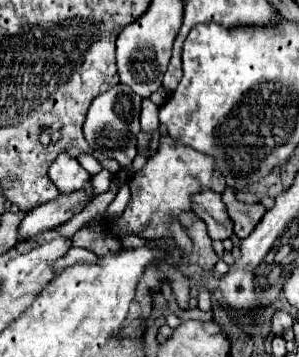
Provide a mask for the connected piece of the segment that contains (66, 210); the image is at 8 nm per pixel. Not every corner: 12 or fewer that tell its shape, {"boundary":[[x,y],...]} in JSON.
{"boundary":[[61,193],[33,209],[19,225],[23,239],[55,229],[79,213],[97,193]]}

